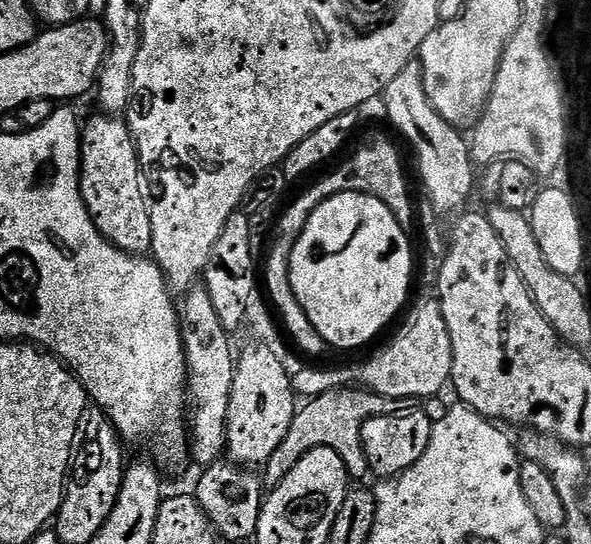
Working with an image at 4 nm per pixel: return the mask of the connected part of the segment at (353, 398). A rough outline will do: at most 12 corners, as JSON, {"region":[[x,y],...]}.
{"region":[[360,387],[305,402],[262,469],[267,492],[312,448],[342,457],[369,478],[362,425],[419,410],[414,397]]}

